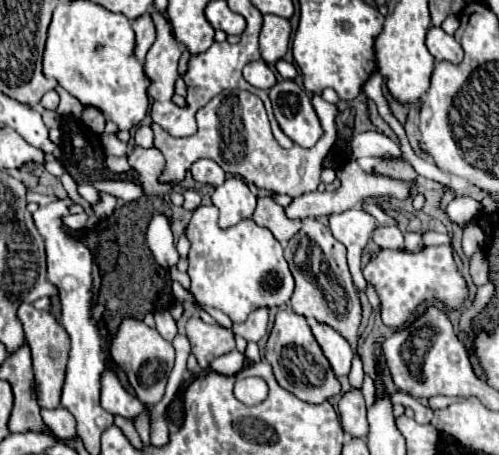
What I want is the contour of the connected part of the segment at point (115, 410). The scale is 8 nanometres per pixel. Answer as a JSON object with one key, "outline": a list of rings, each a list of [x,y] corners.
{"outline":[[[108,368],[104,370],[104,378],[102,378],[102,392],[100,392],[100,402],[102,408],[108,410],[114,416],[122,416],[128,418],[130,422],[134,422],[142,412],[150,410],[146,404],[142,404],[136,396],[128,394],[120,380],[116,378],[114,372],[110,372]]]}

